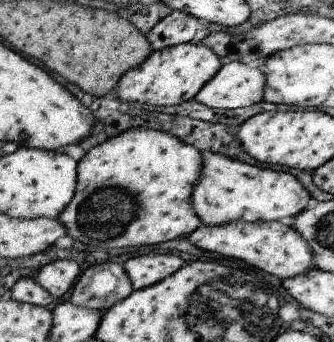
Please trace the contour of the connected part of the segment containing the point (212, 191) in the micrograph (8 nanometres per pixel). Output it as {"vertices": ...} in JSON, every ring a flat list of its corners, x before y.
{"vertices":[[209,150,203,155,203,177,193,189,191,202,197,217,210,226,225,225,239,220,246,222,287,221,304,211,311,198,307,189,291,172,258,163,235,161,225,154]]}

